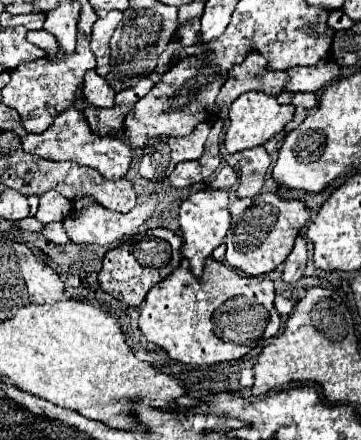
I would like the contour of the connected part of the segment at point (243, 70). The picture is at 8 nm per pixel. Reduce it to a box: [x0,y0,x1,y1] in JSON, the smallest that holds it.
[216,52,288,120]

